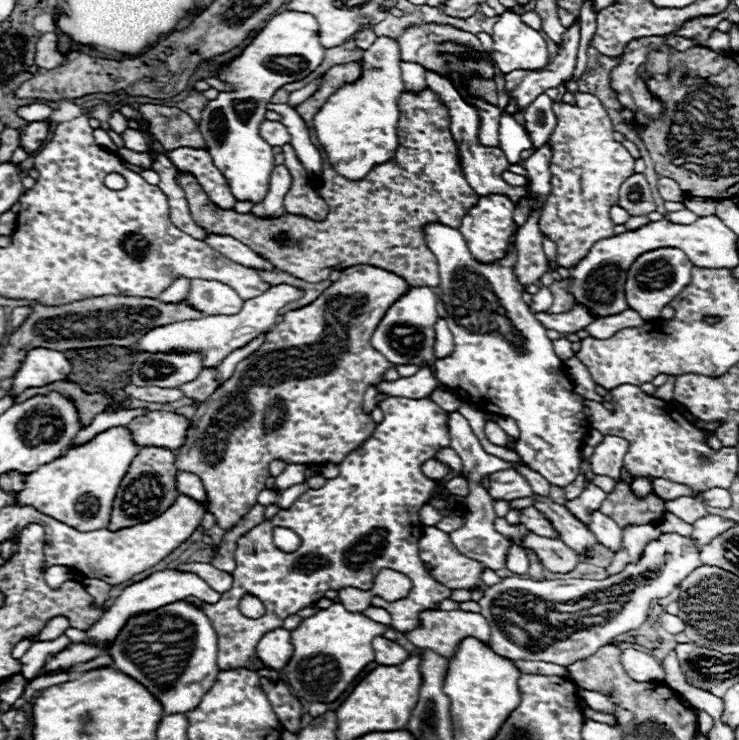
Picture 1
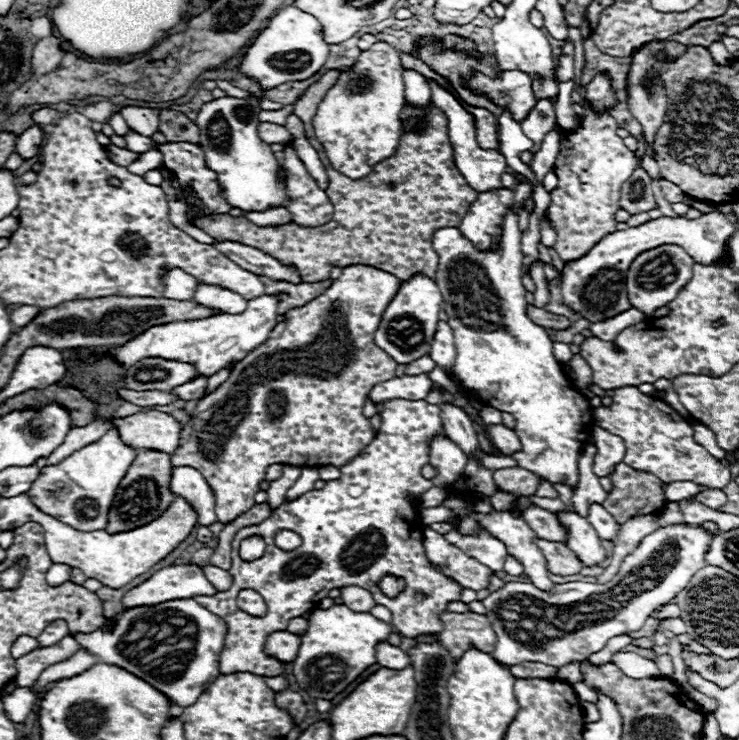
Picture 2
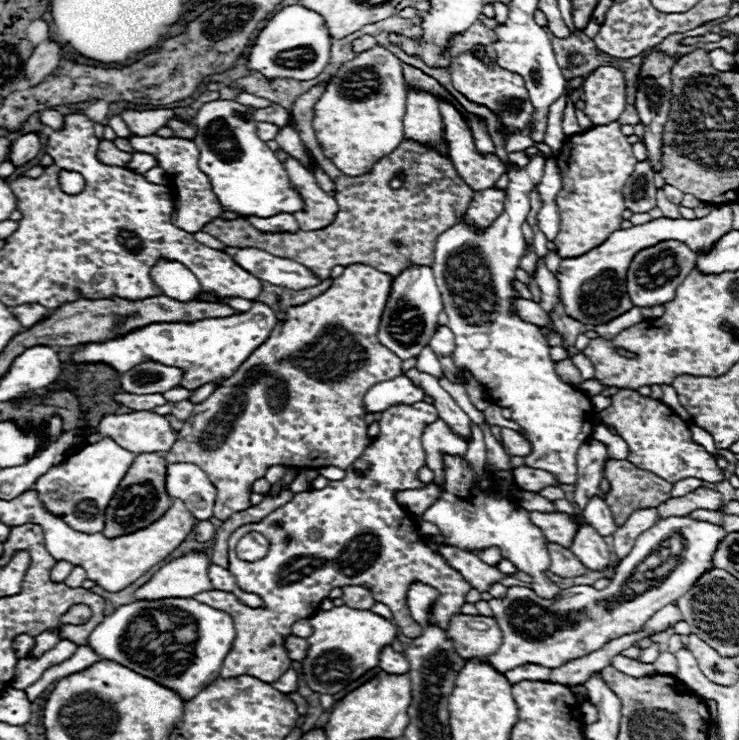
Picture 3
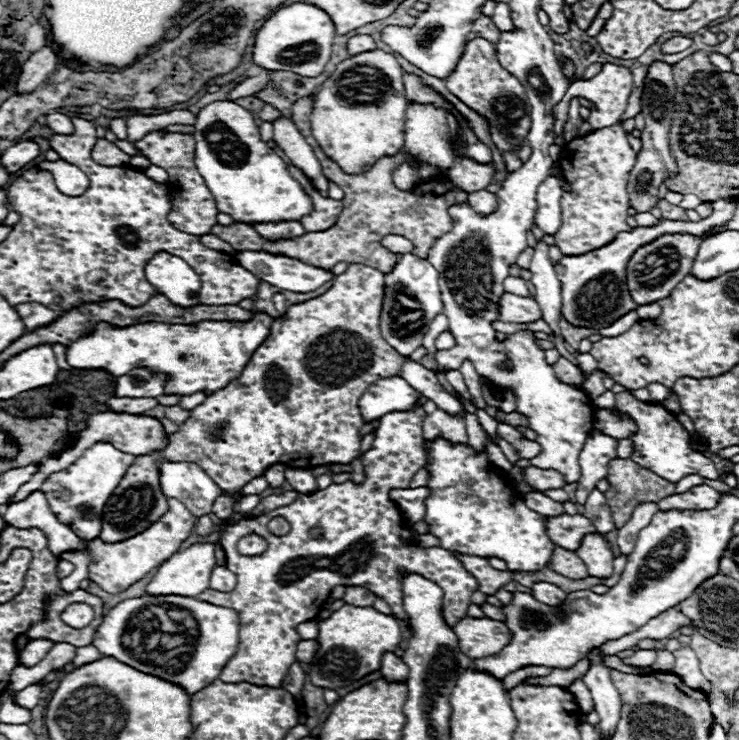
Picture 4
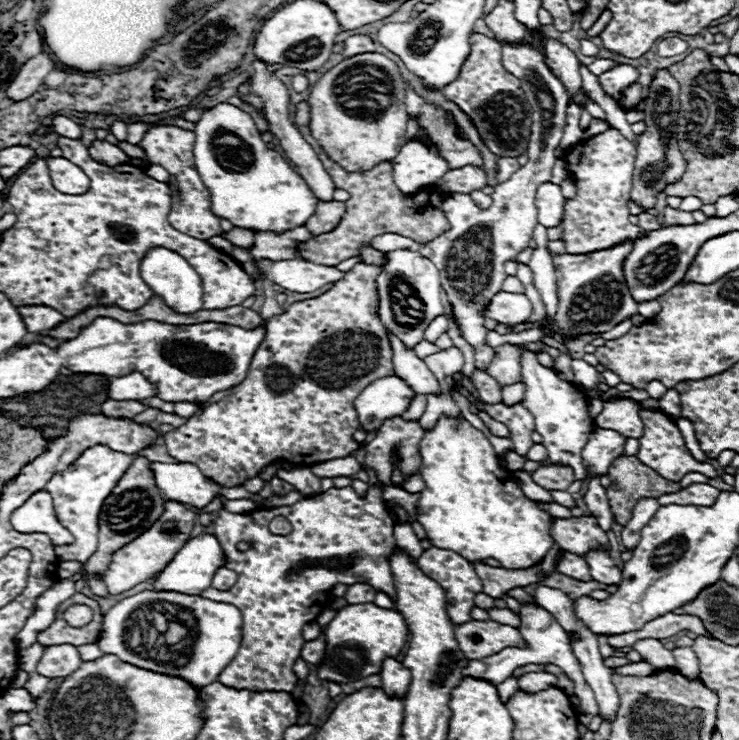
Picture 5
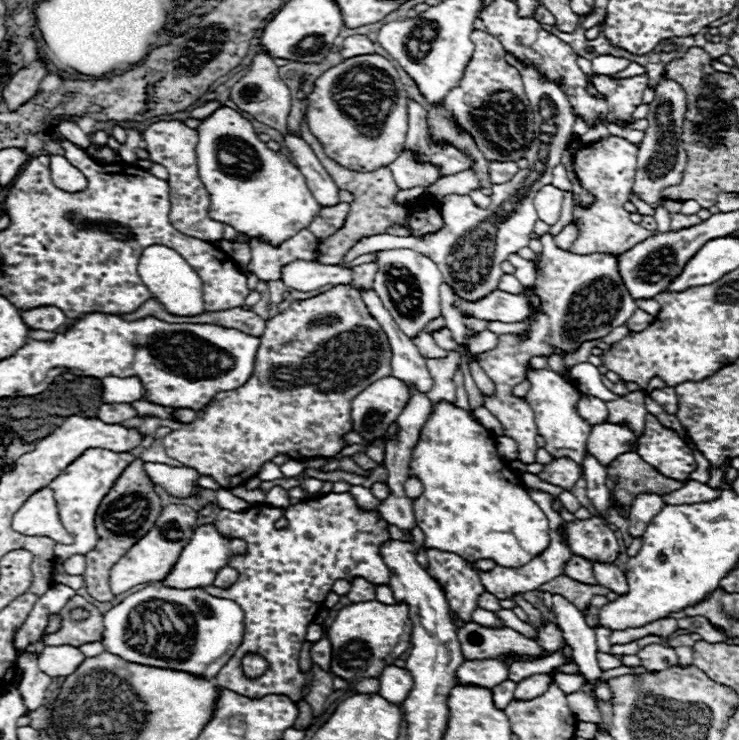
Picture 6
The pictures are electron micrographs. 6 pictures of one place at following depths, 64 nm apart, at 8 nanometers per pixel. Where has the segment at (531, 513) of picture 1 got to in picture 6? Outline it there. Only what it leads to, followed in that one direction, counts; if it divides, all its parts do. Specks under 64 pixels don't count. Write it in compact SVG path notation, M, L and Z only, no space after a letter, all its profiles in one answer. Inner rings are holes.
M598 516L566 522L564 542L572 552L580 552L580 556L600 562L614 562L620 550L614 532Z

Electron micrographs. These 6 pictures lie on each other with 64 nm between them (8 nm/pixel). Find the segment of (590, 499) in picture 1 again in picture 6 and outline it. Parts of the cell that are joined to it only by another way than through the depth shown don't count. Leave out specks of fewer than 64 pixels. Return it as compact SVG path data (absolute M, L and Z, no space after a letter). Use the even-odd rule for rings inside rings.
M598 424L590 432L586 452L606 468L616 456L628 452L632 442L636 442L636 436L626 426Z

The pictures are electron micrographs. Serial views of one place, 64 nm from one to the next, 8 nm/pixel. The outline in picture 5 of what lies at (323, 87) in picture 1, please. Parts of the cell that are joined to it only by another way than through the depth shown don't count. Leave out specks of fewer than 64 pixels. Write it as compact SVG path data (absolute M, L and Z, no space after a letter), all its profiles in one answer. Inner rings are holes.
M308 102L296 104L294 124L304 139L314 148L314 152L320 156L324 170L328 172L328 176L332 176L332 182L350 194L350 198L346 200L346 214L342 216L340 224L334 230L312 236L310 240L298 244L298 252L304 260L310 260L314 264L332 264L334 266L346 258L358 256L358 258L362 258L364 264L374 264L374 266L382 268L386 264L386 254L372 248L372 244L370 244L372 238L376 238L384 232L396 232L396 234L404 234L404 236L416 240L418 244L428 244L436 236L448 232L450 224L442 210L446 196L436 186L426 186L420 192L416 192L414 196L402 194L392 182L392 162L390 160L376 164L376 168L372 168L368 172L346 172L344 168L340 168L336 162L332 162L324 154L320 144L312 137L309 128L310 106L308 106ZM234 226L232 230L222 232L220 236L226 238L228 242L232 242L232 244L238 246L238 248L252 248L252 246L254 246L254 234L256 234L256 232L252 232L252 230L246 230L246 228L238 228L238 226Z

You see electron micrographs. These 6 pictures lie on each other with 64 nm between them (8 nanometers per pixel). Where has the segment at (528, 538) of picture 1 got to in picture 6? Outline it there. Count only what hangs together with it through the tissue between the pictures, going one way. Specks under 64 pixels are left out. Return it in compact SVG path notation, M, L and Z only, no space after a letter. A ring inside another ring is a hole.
M572 554L572 558L566 562L564 574L570 576L572 580L578 580L584 584L596 584L594 572L592 572L592 562L582 556L576 556L576 554Z

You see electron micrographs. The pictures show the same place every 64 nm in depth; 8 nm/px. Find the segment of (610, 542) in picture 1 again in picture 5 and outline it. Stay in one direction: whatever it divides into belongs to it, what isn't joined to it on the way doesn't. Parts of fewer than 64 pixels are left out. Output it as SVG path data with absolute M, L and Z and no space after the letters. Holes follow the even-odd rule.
M600 478L592 480L590 486L588 486L588 492L584 496L584 502L586 502L586 508L588 508L588 514L594 516L598 520L598 526L608 532L612 528L612 512L610 512L610 506L608 506L608 498L606 498L606 490L600 486Z

